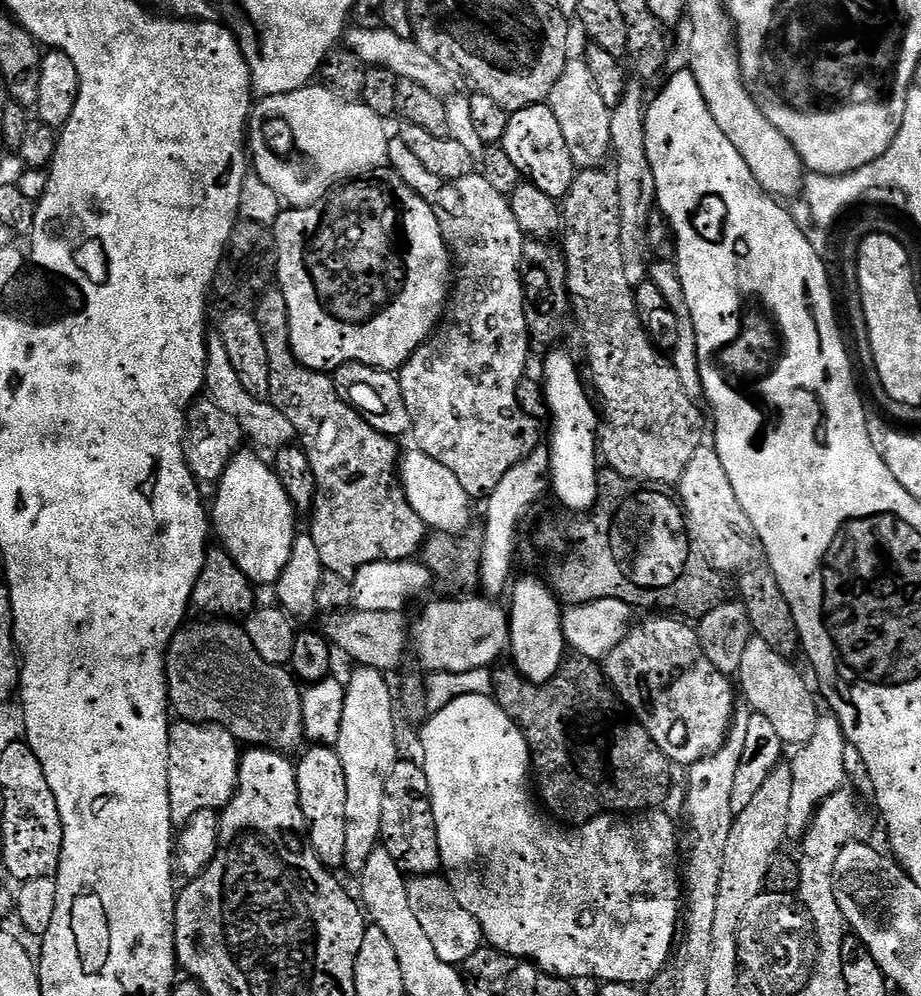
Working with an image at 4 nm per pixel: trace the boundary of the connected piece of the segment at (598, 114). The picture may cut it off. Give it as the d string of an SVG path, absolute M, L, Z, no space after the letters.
M569 59L568 65L566 65L562 70L562 78L558 78L558 82L554 82L554 90L551 92L550 95L548 95L546 103L549 108L552 108L554 110L555 117L558 118L558 124L562 126L562 132L566 134L566 146L570 146L570 158L574 158L577 169L583 170L585 168L601 167L601 165L605 163L603 160L606 159L607 156L609 159L610 153L613 151L611 140L611 114L613 109L608 108L606 106L606 102L602 102L602 93L598 91L598 82L594 82L594 74L590 74L590 66L588 65L587 59Z

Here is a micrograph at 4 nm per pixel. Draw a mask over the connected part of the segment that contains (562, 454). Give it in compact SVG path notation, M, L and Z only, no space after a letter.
M552 350L547 353L548 356L544 360L544 376L542 375L542 383L544 386L544 393L546 394L546 398L548 399L548 410L550 413L550 425L552 424L552 444L550 443L550 451L552 454L552 474L550 477L550 488L554 493L556 491L556 496L561 500L562 503L565 504L566 507L569 508L572 512L584 512L589 508L589 510L595 509L597 507L598 501L600 499L600 474L601 469L599 467L596 468L596 458L598 462L598 436L596 440L596 420L598 424L598 408L595 403L592 404L588 401L588 392L589 389L586 387L584 389L584 384L580 381L580 372L576 369L576 364L572 361L572 356L568 352L556 352L560 350Z

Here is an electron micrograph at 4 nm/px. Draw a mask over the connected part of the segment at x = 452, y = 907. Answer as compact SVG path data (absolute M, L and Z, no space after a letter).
M440 874L411 877L408 880L408 893L410 906L422 925L423 932L430 937L438 958L442 958L442 962L447 964L463 966L466 958L470 958L470 954L474 954L482 946L480 924L474 914L470 914L470 910L466 910L466 906L458 902L455 890Z

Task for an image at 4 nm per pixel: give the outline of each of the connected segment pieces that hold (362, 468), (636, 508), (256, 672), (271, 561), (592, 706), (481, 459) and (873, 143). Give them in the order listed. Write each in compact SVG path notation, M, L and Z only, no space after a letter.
M278 286L269 287L267 290L261 292L260 299L257 300L254 305L254 315L258 326L262 330L262 338L266 342L266 358L270 358L270 390L268 391L267 399L278 410L282 410L282 414L286 414L286 418L290 418L290 422L296 427L296 435L299 443L308 456L310 469L313 470L314 478L316 479L316 499L310 511L310 518L312 518L310 531L314 538L314 546L318 546L318 554L322 554L322 562L324 563L325 569L329 572L344 574L349 570L358 569L364 564L373 564L375 560L413 559L413 557L423 549L425 539L429 535L430 529L427 524L424 524L418 512L414 510L407 500L407 494L404 492L401 478L398 475L398 461L401 459L402 452L401 449L396 449L397 441L391 436L374 430L374 426L370 426L367 416L361 416L360 413L340 395L336 387L335 379L329 378L325 373L310 370L298 362L298 358L290 346L290 314L286 306L286 294L282 294L282 290Z
M652 490L656 492L633 491L632 497L625 504L621 504L612 520L610 535L614 550L614 558L622 568L626 578L637 584L639 588L665 588L674 586L678 578L687 572L690 567L688 561L688 536L690 540L690 525L686 513L675 499L667 496L667 491Z
M200 618L197 624L192 624L192 622L185 623L184 627L176 633L175 638L172 639L168 647L168 702L171 711L179 719L193 720L195 724L221 724L223 728L235 734L236 739L240 741L241 745L272 748L276 752L283 752L285 754L295 753L295 748L300 743L305 743L306 740L302 714L301 685L298 683L296 676L285 665L266 662L266 658L262 658L262 654L258 654L258 650L254 650L254 642L250 642L247 631L241 625L239 628L236 624L239 623L233 622L228 618Z
M242 450L228 464L218 481L216 505L210 508L210 524L220 535L219 543L253 585L275 585L292 557L292 543L298 535L298 511L283 488L275 467L260 456Z
M569 655L564 663L560 665L558 674L554 678L550 678L550 682L546 682L545 684L530 682L521 672L517 672L515 667L507 667L502 669L500 673L498 671L495 673L494 699L497 704L501 704L504 707L508 717L515 720L518 727L522 730L522 734L528 743L528 753L532 755L531 771L534 773L534 784L535 787L536 784L540 787L541 797L539 796L539 799L542 801L542 804L542 799L544 799L545 805L543 804L543 807L557 821L563 822L568 826L579 826L596 816L603 816L605 814L635 814L656 810L663 805L660 803L667 798L668 791L672 788L672 771L674 771L674 765L668 759L667 754L654 742L654 738L650 738L650 734L641 726L640 721L628 711L624 701L617 696L616 689L608 683L608 677L604 669L597 661L582 655Z
M399 138L388 141L388 164L434 210L454 257L454 283L446 311L436 331L398 372L412 415L411 435L416 436L420 450L454 472L469 497L483 497L541 443L541 425L516 405L516 391L526 378L530 349L522 275L526 237L514 218L509 197L499 193L487 175L473 174L457 180L438 178Z
M897 94L886 102L886 106L872 104L864 108L848 108L848 112L832 112L832 116L795 116L792 112L777 110L772 119L796 147L809 173L816 172L812 174L820 178L839 178L886 154L900 129L904 102L905 97Z

